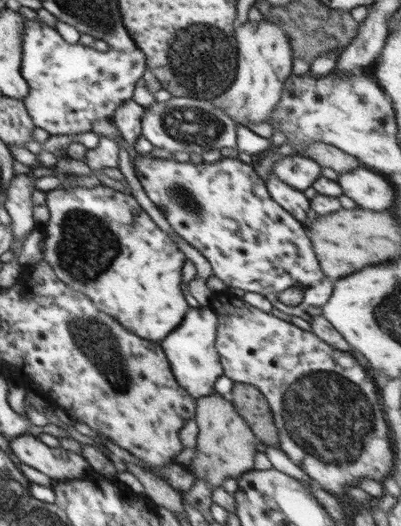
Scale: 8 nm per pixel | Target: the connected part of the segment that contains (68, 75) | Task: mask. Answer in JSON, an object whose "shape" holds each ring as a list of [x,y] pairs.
{"shape":[[[25,19],[22,34],[21,76],[29,86],[29,95],[22,102],[33,124],[50,135],[89,132],[94,130],[96,123],[111,120],[116,110],[132,98],[136,82],[146,72],[145,56],[138,49],[100,52],[80,43],[71,45],[63,40],[56,28],[50,28],[39,19]]]}

